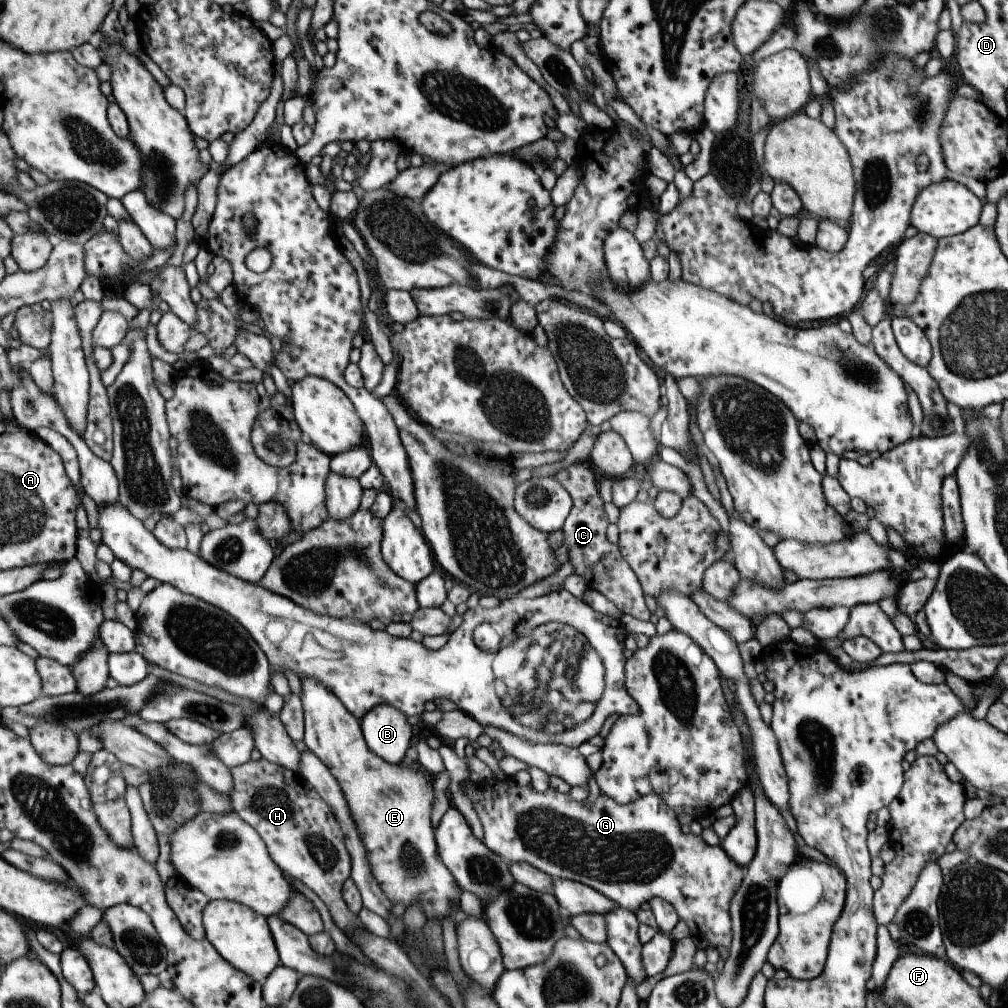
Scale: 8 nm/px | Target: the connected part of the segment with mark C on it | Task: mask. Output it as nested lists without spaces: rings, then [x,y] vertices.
[[[575,462],[568,465],[567,468],[563,468],[555,472],[552,476],[558,483],[565,487],[565,490],[569,493],[572,507],[569,514],[565,517],[564,523],[561,525],[561,534],[563,534],[561,549],[571,563],[573,572],[577,574],[579,578],[583,578],[587,589],[597,591],[602,594],[609,602],[612,602],[622,614],[629,614],[633,618],[639,620],[649,620],[649,610],[645,605],[643,599],[644,593],[640,587],[639,581],[635,576],[635,573],[631,570],[631,567],[627,564],[627,561],[621,556],[618,545],[610,543],[606,537],[606,528],[608,525],[607,517],[603,511],[603,501],[599,497],[596,472],[586,462]]]

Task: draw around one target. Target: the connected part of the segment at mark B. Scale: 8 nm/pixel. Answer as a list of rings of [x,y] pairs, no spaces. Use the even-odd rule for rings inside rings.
[[[385,704],[373,707],[360,718],[359,726],[365,744],[373,754],[390,765],[401,764],[413,734],[400,710]]]

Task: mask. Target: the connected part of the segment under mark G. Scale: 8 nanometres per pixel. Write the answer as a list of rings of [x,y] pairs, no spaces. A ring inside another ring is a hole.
[[[510,778],[502,785],[487,781],[478,784],[477,786],[473,784],[468,789],[463,789],[461,786],[460,788],[469,798],[475,812],[477,813],[483,831],[483,844],[487,849],[494,852],[497,856],[500,856],[509,864],[526,862],[537,868],[537,870],[551,875],[553,878],[567,879],[586,884],[597,892],[600,892],[603,896],[610,898],[617,907],[621,907],[622,909],[631,912],[632,910],[639,909],[639,906],[641,906],[643,902],[648,902],[651,897],[662,898],[675,908],[678,917],[688,926],[688,930],[695,940],[703,939],[707,942],[707,946],[713,946],[714,948],[716,948],[716,946],[725,946],[725,948],[729,948],[730,940],[732,939],[730,914],[728,911],[729,901],[743,878],[745,867],[736,865],[731,861],[727,854],[725,854],[721,845],[707,845],[707,843],[701,839],[701,835],[695,836],[692,833],[681,833],[681,830],[679,829],[680,824],[677,823],[676,814],[671,809],[667,808],[667,805],[658,797],[658,795],[645,795],[638,798],[636,801],[620,805],[612,798],[609,798],[607,795],[603,795],[600,792],[591,808],[588,809],[583,805],[585,800],[580,803],[575,802],[569,797],[568,793],[558,793],[551,787],[544,792],[536,792],[532,789],[531,784],[520,786],[519,784],[514,783]]]

